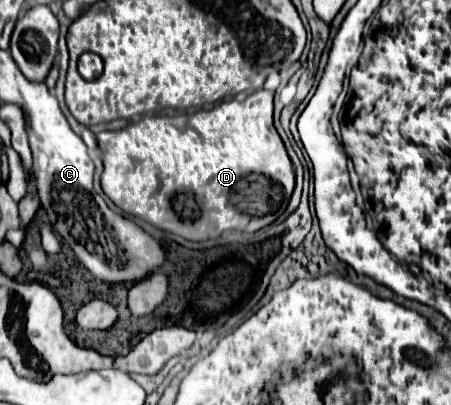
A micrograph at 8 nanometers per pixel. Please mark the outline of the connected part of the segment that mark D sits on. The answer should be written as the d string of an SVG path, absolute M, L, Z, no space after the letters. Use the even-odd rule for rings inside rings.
M263 90L263 92L253 92L243 100L229 100L221 102L219 106L211 110L197 110L193 114L179 114L179 116L143 116L139 122L129 124L121 130L115 132L97 132L97 146L103 156L103 174L101 174L101 188L109 196L109 200L121 208L125 214L131 214L135 218L141 218L149 222L151 226L177 234L185 240L209 240L209 238L219 238L225 230L243 230L243 232L257 232L269 224L273 224L287 208L289 198L295 188L295 170L293 162L285 150L285 144L281 136L277 134L273 126L273 92Z

